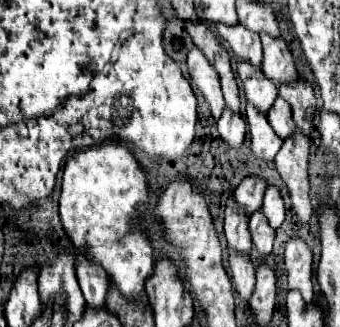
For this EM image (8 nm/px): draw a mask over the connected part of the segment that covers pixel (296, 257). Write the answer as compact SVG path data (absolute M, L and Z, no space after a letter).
M294 238L286 244L284 266L288 272L288 290L298 290L306 304L312 302L312 252L308 246Z

